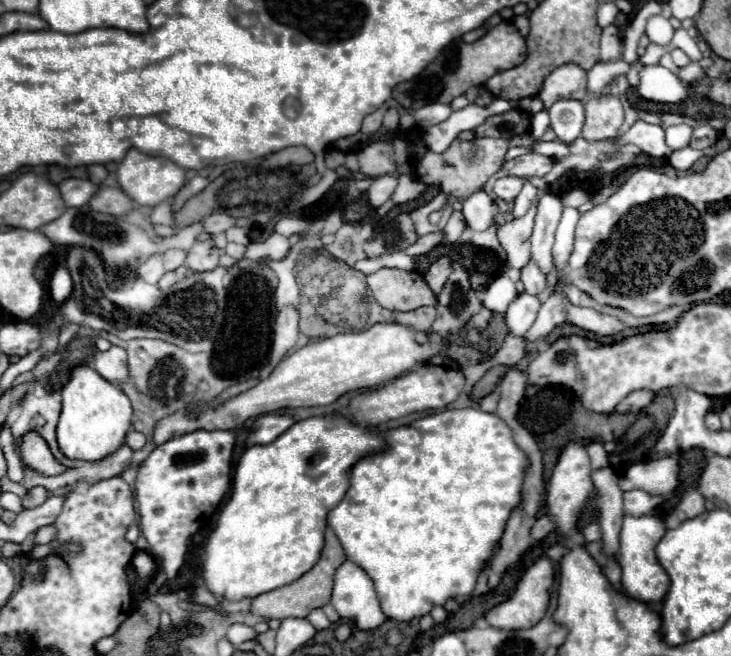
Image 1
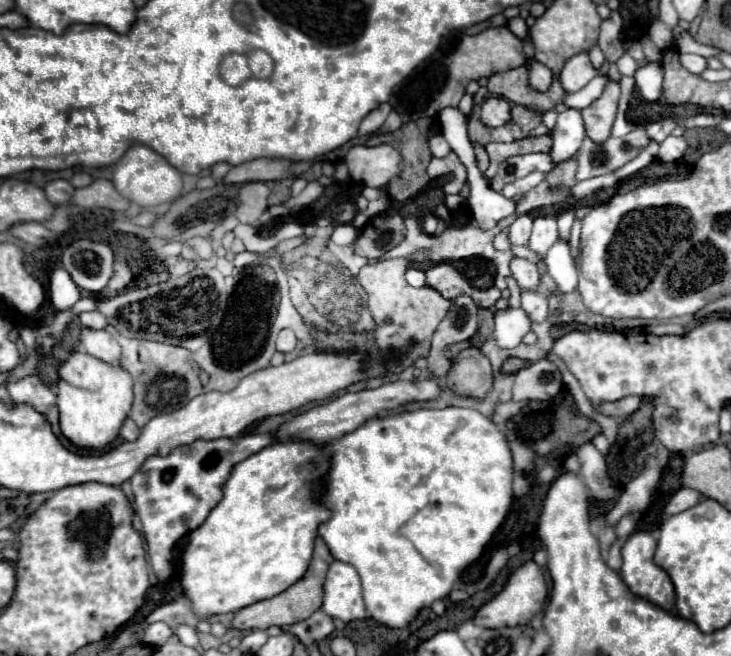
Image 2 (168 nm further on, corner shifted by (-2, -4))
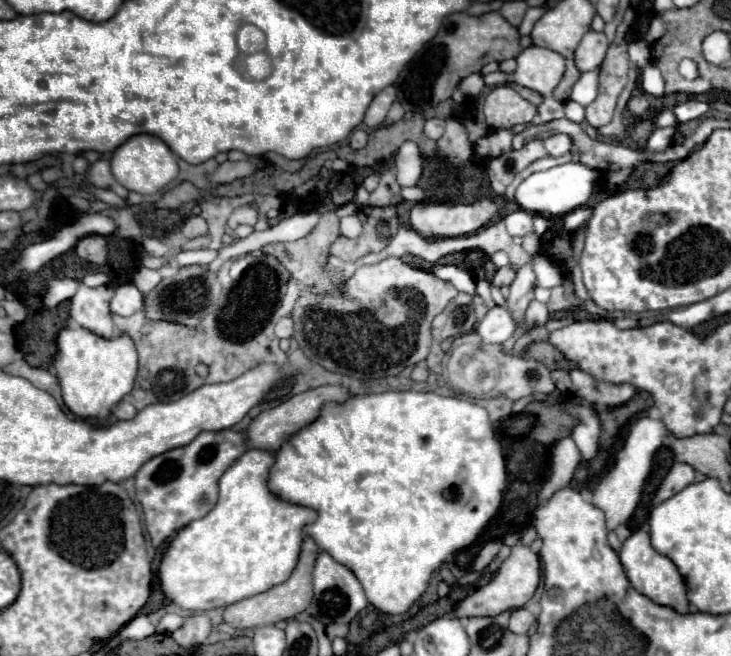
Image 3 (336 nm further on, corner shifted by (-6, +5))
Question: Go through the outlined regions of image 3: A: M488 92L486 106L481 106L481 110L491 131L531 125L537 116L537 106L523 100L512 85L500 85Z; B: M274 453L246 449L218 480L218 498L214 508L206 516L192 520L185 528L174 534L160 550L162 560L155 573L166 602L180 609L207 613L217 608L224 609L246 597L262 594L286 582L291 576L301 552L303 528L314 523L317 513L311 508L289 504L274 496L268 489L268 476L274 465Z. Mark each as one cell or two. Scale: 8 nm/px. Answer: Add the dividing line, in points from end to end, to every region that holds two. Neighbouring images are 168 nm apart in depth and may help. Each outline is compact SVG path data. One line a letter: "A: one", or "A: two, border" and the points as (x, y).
A: one
B: one

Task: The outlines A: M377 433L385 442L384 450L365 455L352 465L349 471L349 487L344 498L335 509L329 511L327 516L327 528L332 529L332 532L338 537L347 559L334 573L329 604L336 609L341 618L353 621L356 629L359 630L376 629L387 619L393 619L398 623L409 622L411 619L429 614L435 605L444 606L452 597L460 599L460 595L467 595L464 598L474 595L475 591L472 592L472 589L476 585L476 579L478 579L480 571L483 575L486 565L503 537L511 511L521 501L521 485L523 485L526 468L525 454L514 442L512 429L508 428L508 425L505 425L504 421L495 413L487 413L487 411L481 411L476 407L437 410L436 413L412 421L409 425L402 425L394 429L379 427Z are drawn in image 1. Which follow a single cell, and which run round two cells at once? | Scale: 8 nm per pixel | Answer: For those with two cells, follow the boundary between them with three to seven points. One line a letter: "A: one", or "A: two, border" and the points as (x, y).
A: two, border (347, 560), (355, 562), (370, 579), (380, 611), (387, 618)

